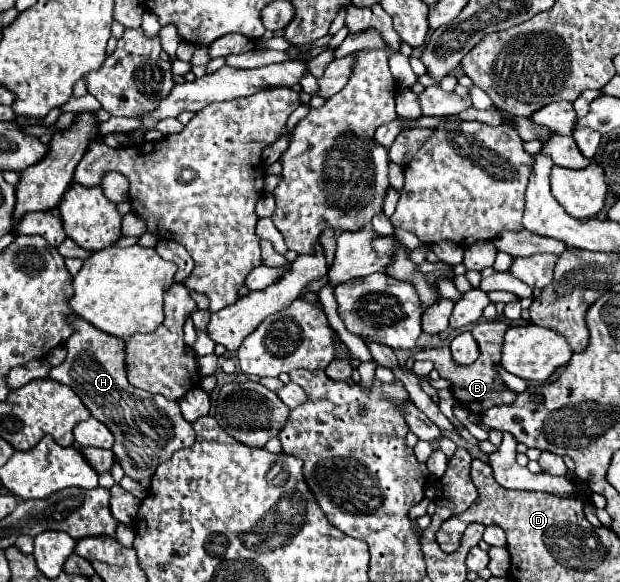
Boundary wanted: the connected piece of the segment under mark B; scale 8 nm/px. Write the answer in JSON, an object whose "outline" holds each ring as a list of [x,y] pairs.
{"outline":[[[482,321],[480,323],[480,331],[484,331],[484,353],[480,353],[478,361],[474,365],[468,365],[468,367],[458,367],[452,357],[450,357],[450,349],[448,347],[438,347],[438,349],[430,349],[430,351],[422,351],[418,355],[418,359],[432,359],[436,361],[436,369],[440,371],[440,377],[444,377],[446,381],[452,383],[452,395],[454,399],[464,407],[468,409],[470,413],[476,413],[476,415],[484,415],[484,411],[488,411],[490,407],[496,407],[496,405],[508,405],[508,403],[514,403],[514,399],[518,397],[516,391],[512,391],[498,375],[496,371],[496,365],[500,363],[500,353],[502,353],[502,339],[504,339],[504,331],[508,329],[510,325],[506,325],[506,321]]]}

